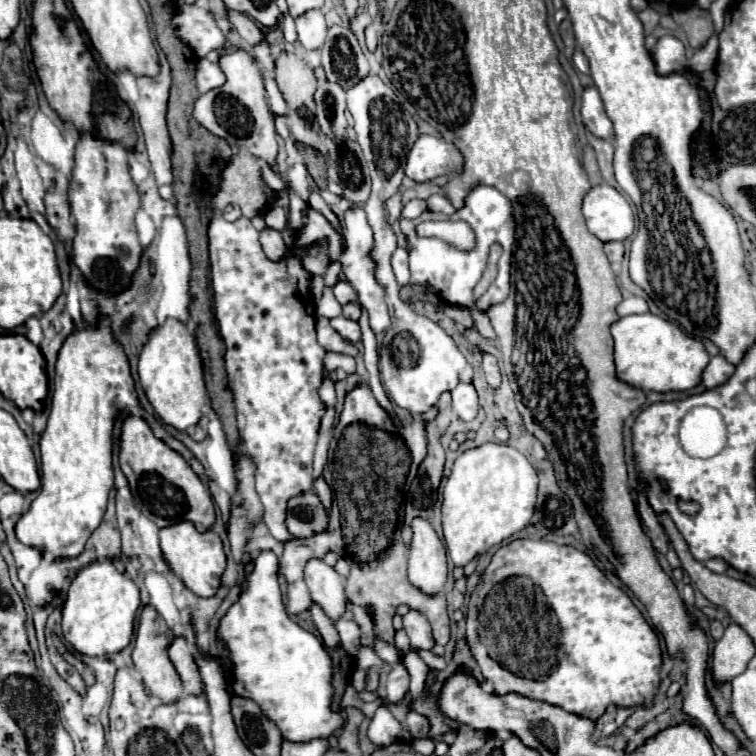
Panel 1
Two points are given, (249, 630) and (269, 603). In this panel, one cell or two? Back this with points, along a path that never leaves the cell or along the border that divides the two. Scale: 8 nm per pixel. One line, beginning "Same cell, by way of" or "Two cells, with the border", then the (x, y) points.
Same cell, by way of (249, 629)

